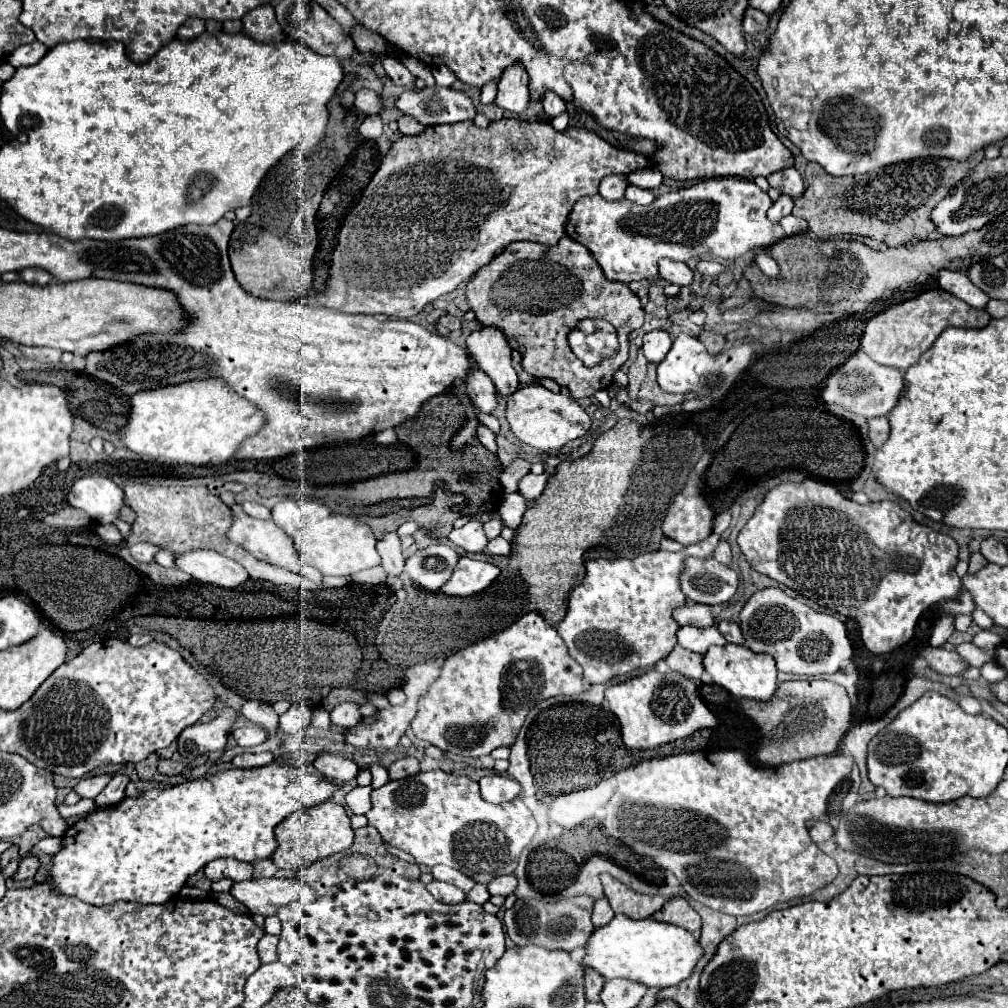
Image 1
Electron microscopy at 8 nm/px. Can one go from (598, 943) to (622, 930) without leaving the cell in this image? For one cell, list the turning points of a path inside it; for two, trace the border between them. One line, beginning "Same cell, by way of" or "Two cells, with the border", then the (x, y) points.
Same cell, by way of (610, 939)

